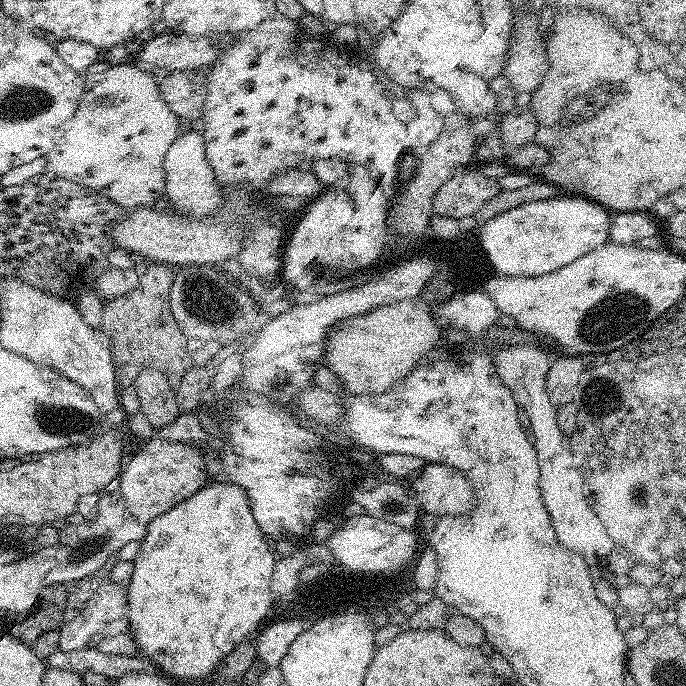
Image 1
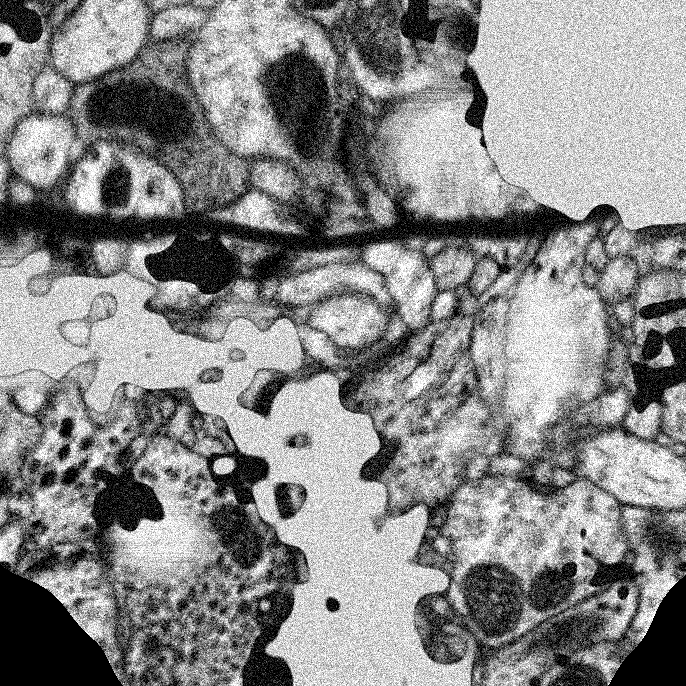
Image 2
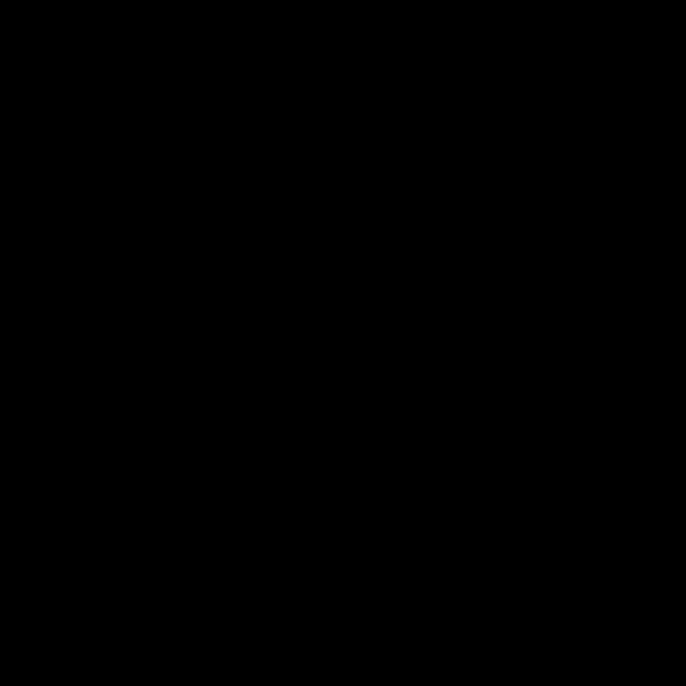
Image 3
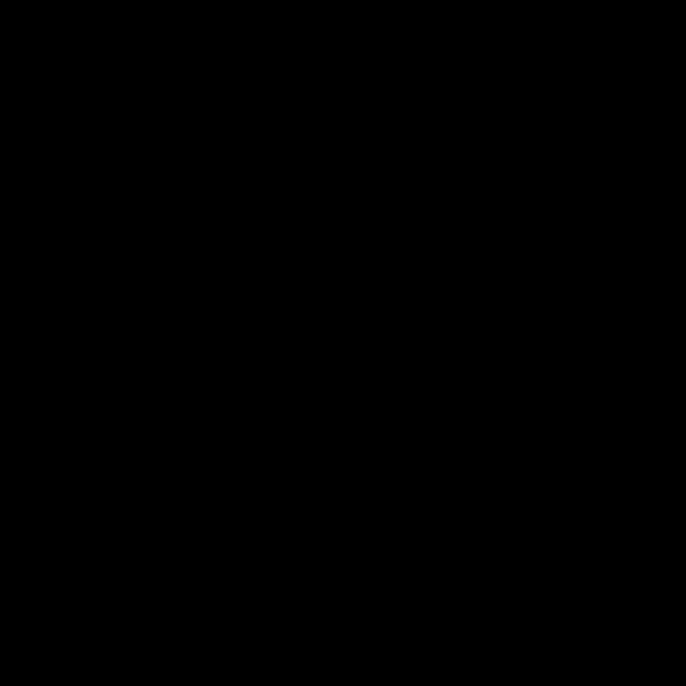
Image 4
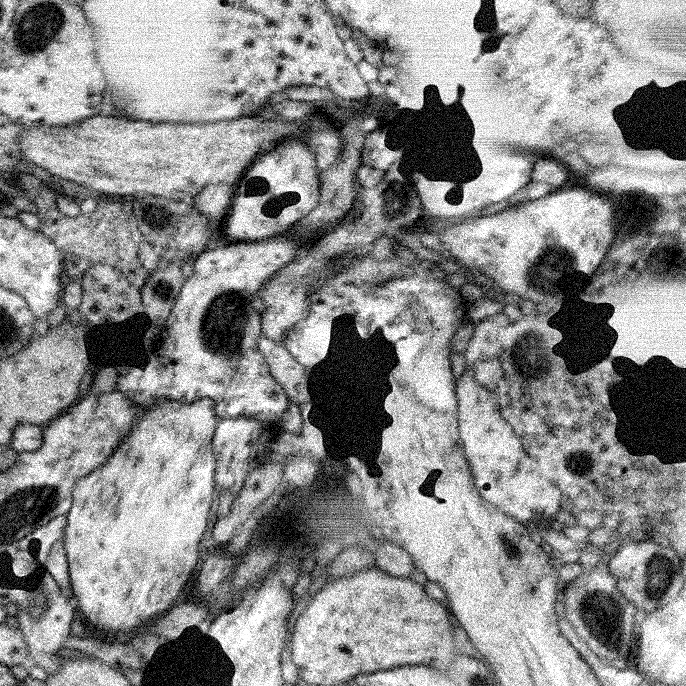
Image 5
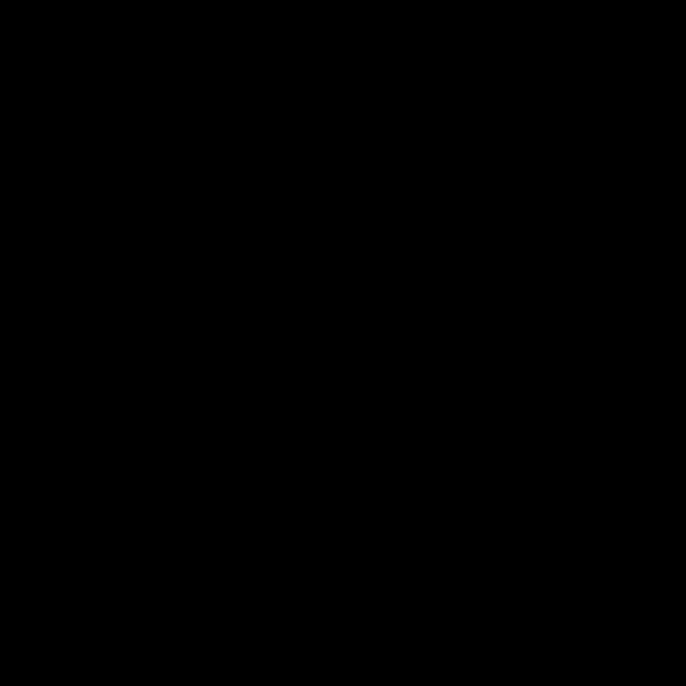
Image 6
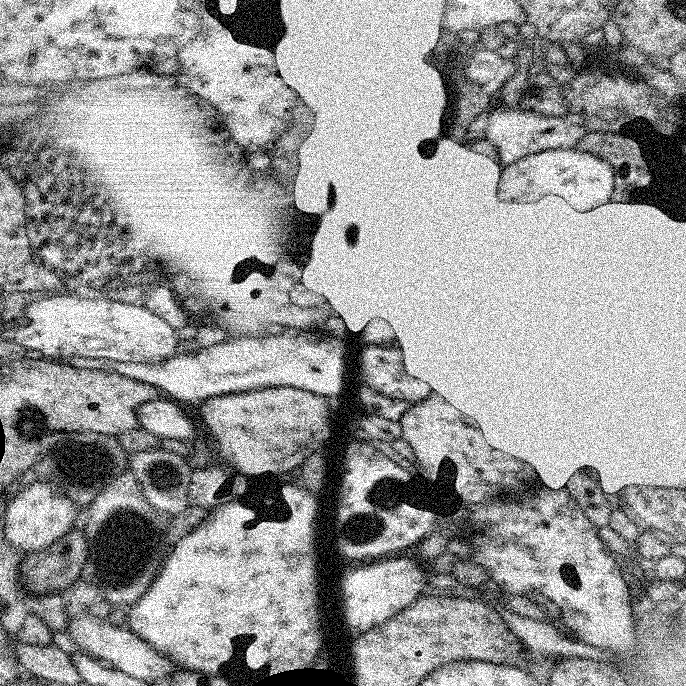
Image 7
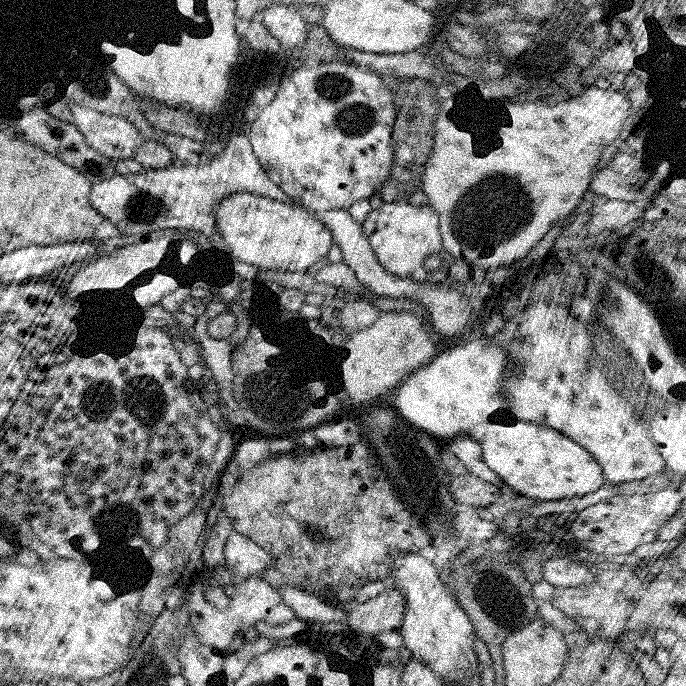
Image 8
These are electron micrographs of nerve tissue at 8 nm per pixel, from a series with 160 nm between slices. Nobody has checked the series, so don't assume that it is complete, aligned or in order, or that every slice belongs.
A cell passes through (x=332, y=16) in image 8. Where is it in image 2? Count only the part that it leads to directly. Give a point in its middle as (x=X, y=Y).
(x=107, y=29)

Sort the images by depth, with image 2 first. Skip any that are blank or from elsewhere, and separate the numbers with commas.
2, 8, 7, 1, 5

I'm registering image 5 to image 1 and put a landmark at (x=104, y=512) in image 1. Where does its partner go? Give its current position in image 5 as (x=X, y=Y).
(x=35, y=476)

